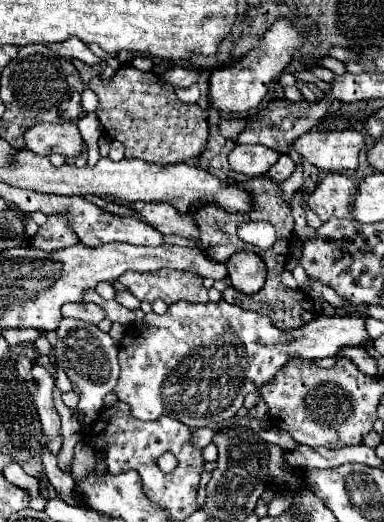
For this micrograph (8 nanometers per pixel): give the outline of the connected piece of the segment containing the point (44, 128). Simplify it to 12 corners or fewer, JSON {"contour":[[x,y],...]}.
{"contour":[[39,123],[25,133],[39,155],[79,157],[85,141],[75,123]]}

